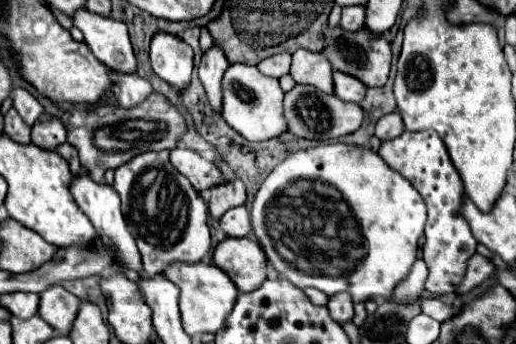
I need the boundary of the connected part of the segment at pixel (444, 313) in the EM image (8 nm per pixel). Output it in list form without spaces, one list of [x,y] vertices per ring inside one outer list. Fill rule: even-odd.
[[[431,297],[431,299],[419,299],[419,301],[421,301],[421,313],[437,319],[439,323],[443,323],[445,319],[449,319],[451,313],[457,313],[457,311],[459,311],[459,309],[455,309],[455,307],[447,307],[445,303],[441,303],[441,301],[435,299],[435,297]]]

